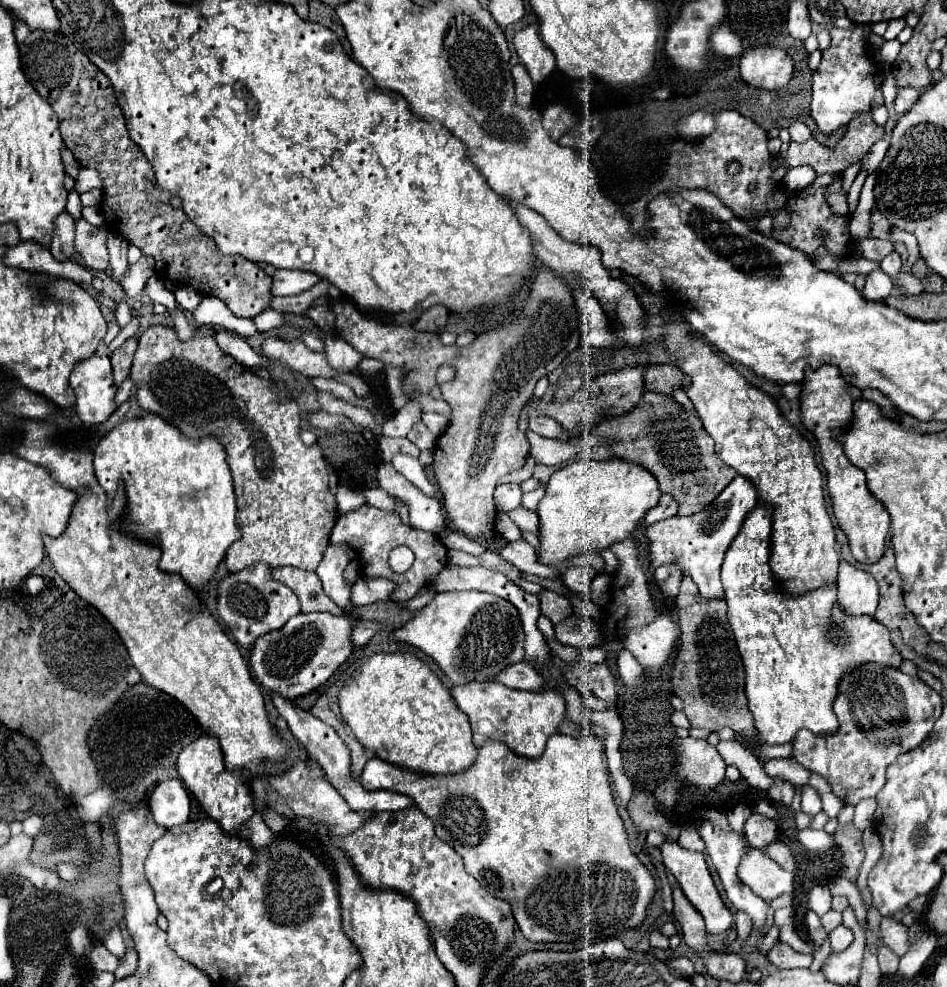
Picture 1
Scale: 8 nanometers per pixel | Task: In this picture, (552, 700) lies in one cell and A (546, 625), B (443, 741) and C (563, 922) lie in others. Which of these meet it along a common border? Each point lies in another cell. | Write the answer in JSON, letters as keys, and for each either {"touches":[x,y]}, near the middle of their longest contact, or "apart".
{"A":"apart","B":{"touches":[467,718]},"C":{"touches":[516,752]}}

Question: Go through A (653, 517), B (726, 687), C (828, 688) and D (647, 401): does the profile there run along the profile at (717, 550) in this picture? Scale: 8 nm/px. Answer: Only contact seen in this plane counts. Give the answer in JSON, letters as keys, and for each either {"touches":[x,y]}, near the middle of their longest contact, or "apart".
{"A":{"touches":[660,520]},"B":{"touches":[698,588]},"C":{"touches":[727,549]},"D":{"touches":[709,503]}}

